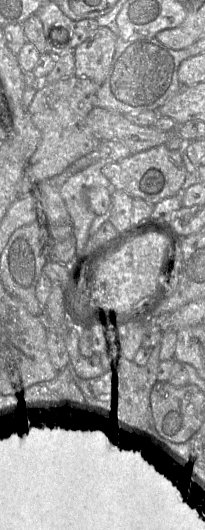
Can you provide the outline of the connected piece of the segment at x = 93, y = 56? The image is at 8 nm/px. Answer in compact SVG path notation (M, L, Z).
M98 27L74 50L75 76L103 83L112 70L118 36L108 27Z

